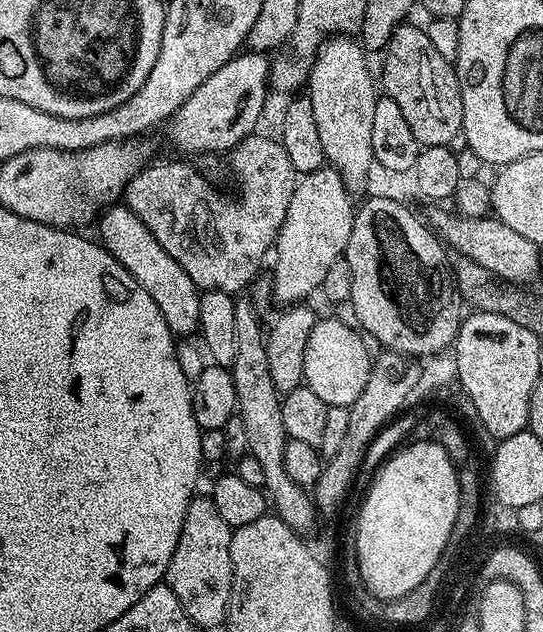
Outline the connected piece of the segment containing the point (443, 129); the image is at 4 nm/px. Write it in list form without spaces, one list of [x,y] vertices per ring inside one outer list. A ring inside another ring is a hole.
[[[405,23],[399,25],[394,31],[394,35],[390,39],[388,48],[383,50],[382,58],[384,57],[384,85],[382,81],[382,89],[387,97],[394,99],[394,103],[398,103],[398,107],[402,111],[402,115],[406,118],[406,124],[410,126],[410,131],[414,131],[414,139],[418,139],[418,143],[422,147],[427,147],[429,145],[446,145],[451,146],[453,144],[452,140],[455,137],[459,138],[461,136],[462,130],[464,128],[464,116],[462,115],[462,91],[460,90],[460,81],[456,78],[456,70],[454,68],[453,62],[442,59],[442,55],[438,55],[438,51],[430,43],[427,32],[423,28],[420,29],[413,23]]]

